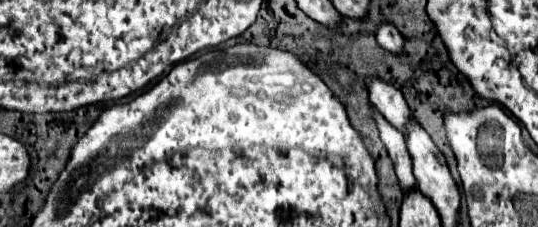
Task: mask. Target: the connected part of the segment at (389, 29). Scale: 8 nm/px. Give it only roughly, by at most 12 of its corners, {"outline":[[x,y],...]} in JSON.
{"outline":[[379,23],[375,35],[383,49],[403,49],[403,35],[391,23]]}

